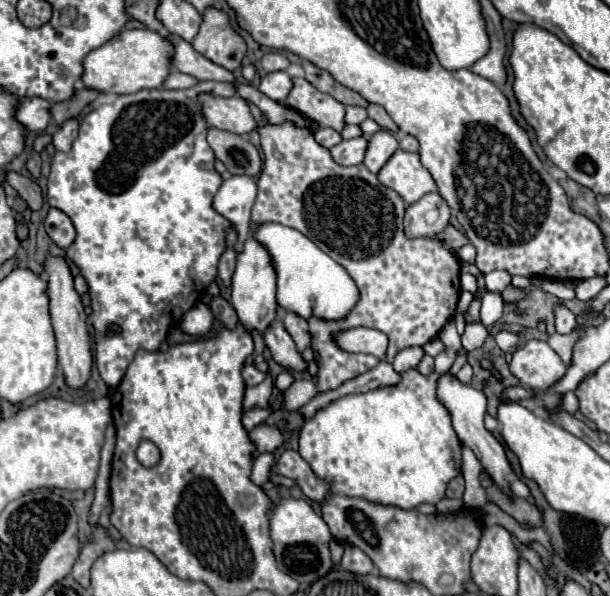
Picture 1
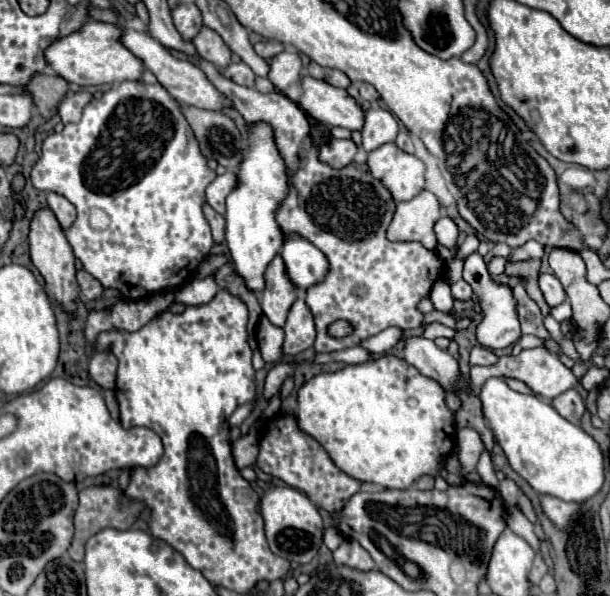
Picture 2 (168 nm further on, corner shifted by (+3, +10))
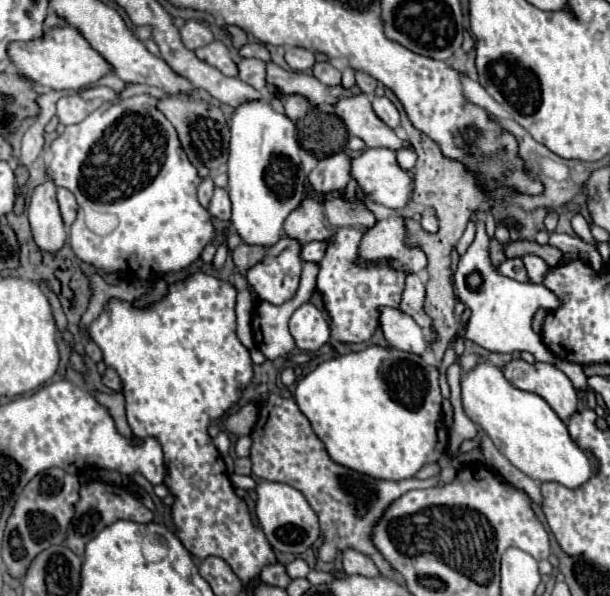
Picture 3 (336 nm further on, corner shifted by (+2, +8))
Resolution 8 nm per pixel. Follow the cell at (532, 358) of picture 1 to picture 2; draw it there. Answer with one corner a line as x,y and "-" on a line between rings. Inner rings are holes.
533,348
533,350
523,350
521,354
517,356
501,356
493,366
473,366
469,370
469,384
467,384
467,390
471,394
475,394
475,390
491,376
497,376
497,378
515,378
515,380
521,380
525,382
537,396
545,398
545,400
553,400
557,398
559,394
567,392
569,388
573,388
577,384
577,378
573,376
573,372
569,368
565,368
561,364
561,360
551,354
547,348

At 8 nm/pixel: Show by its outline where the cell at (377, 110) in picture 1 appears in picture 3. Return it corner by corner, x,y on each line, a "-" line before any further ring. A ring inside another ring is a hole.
356,72
356,84
358,84
358,88
360,88
364,94
374,96
374,90
376,90
376,82
374,82
374,78
370,78
368,74

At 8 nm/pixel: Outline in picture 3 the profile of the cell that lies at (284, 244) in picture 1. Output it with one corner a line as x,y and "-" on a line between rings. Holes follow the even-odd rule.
310,242
310,244
304,244
302,250
300,250
300,258
304,262
314,262
318,264
322,258
324,258
324,250
326,250
326,244
324,242

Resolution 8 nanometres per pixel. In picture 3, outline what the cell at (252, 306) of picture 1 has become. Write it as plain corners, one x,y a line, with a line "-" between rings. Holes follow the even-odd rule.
246,102
236,108
230,120
228,192
232,202
232,226
248,246
270,248
280,240
286,216
304,196
304,178
294,140
294,122
270,102

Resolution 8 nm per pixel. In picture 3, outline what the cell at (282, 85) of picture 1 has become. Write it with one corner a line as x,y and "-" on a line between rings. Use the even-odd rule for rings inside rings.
286,48
284,60
296,72
304,72
304,70
314,66
314,54
310,50
304,50
304,48

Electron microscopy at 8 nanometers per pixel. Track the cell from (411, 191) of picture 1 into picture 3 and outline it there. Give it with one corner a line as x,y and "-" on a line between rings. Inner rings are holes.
368,148
360,156
352,160
352,172
358,186
366,192
370,202
384,204
392,210
402,210
410,202
412,186
414,186
414,174
410,170
402,170
396,162
396,152
390,148

